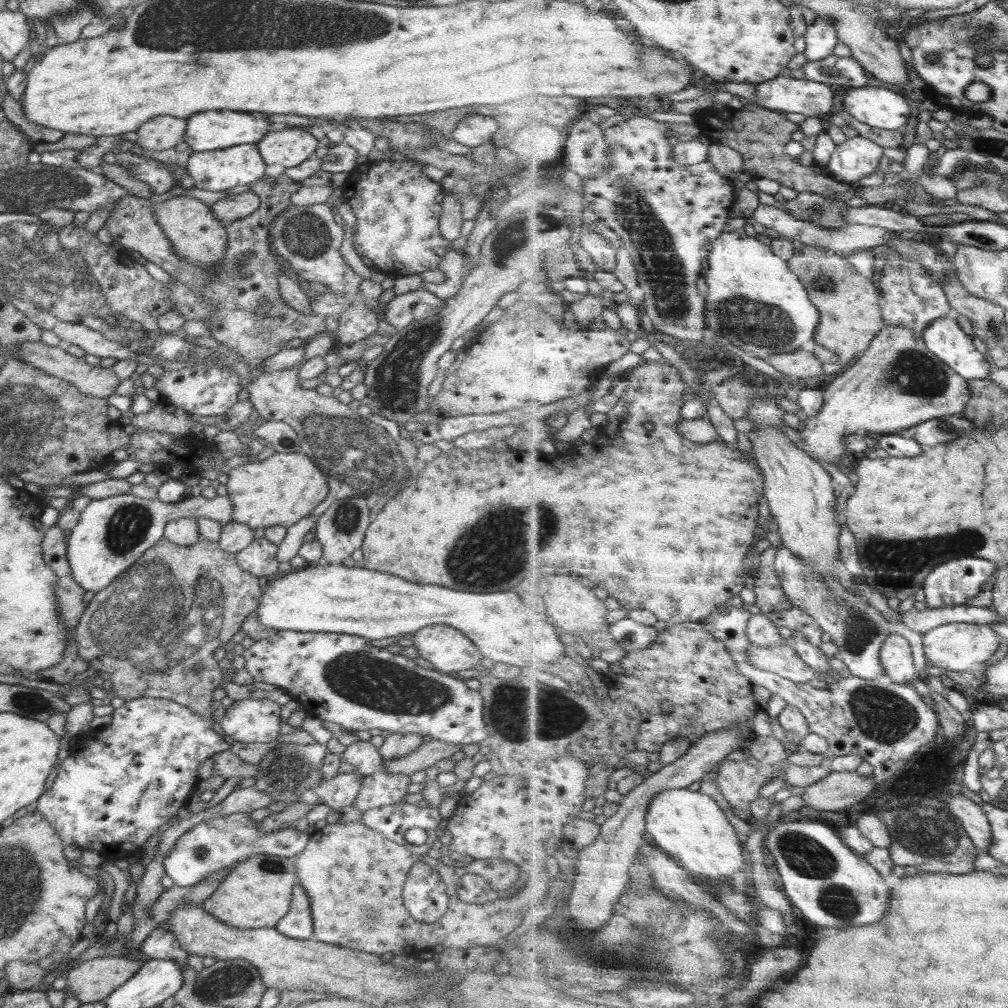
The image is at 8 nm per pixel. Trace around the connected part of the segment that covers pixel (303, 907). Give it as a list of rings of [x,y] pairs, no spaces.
[[[296,883],[292,890],[290,910],[284,918],[278,920],[276,930],[280,933],[300,940],[314,939],[314,921],[310,909],[310,897],[306,895],[304,887]]]

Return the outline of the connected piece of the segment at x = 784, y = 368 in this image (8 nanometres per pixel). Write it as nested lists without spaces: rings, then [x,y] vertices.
[[[803,349],[796,353],[775,355],[764,360],[793,379],[801,377],[806,380],[817,380],[824,375],[822,360],[816,354],[808,353]]]

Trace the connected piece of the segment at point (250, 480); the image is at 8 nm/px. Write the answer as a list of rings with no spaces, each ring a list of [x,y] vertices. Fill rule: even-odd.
[[[267,452],[259,459],[227,471],[228,498],[232,500],[232,521],[242,522],[249,527],[289,527],[308,516],[330,493],[326,475],[319,465],[304,452]]]

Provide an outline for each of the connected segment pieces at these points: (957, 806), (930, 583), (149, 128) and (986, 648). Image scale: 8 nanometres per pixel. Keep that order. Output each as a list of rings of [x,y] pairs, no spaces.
[[[952,794],[948,803],[952,813],[965,822],[966,831],[981,851],[980,854],[987,854],[994,844],[995,835],[993,824],[984,807],[964,794]]]
[[[969,556],[944,562],[934,568],[934,572],[926,578],[924,590],[927,596],[926,605],[929,608],[942,608],[952,605],[966,605],[974,596],[980,594],[992,574],[999,570],[992,560]]]
[[[164,114],[152,117],[135,131],[132,138],[148,153],[174,148],[183,141],[187,118]]]
[[[969,622],[945,624],[926,633],[923,640],[926,660],[932,669],[945,668],[963,674],[974,674],[979,667],[984,668],[984,662],[998,652],[1002,641],[992,625]]]

